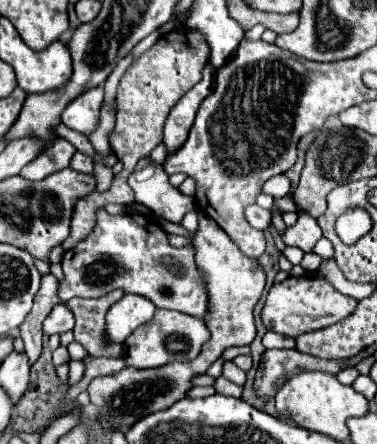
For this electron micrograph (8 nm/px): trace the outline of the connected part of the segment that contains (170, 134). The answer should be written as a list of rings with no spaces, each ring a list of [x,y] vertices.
[[[211,62],[203,68],[203,78],[193,86],[193,90],[189,90],[175,108],[171,108],[167,122],[165,122],[165,136],[163,142],[167,144],[167,152],[173,152],[173,148],[179,148],[185,142],[185,136],[189,134],[189,128],[193,126],[197,108],[201,106],[201,102],[205,100],[205,96],[211,92],[211,84],[213,84],[213,72],[215,68],[211,66]]]

